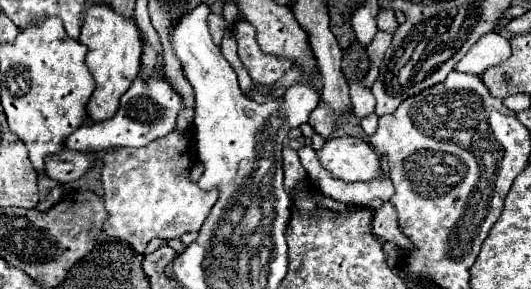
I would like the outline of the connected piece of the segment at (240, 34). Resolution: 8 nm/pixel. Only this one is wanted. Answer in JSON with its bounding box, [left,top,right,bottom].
[232,20,292,86]

